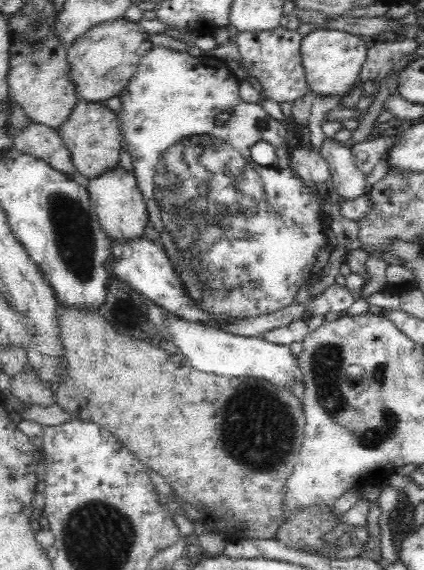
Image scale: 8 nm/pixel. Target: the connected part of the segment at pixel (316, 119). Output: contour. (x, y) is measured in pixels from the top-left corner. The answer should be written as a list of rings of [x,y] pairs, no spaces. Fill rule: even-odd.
[[[355,83],[346,94],[343,96],[322,96],[322,94],[317,94],[315,101],[312,103],[312,108],[310,115],[308,117],[308,128],[310,132],[311,144],[319,150],[323,145],[323,141],[326,138],[321,129],[321,124],[328,117],[328,115],[342,102],[346,95],[352,95],[355,93],[357,84]]]

